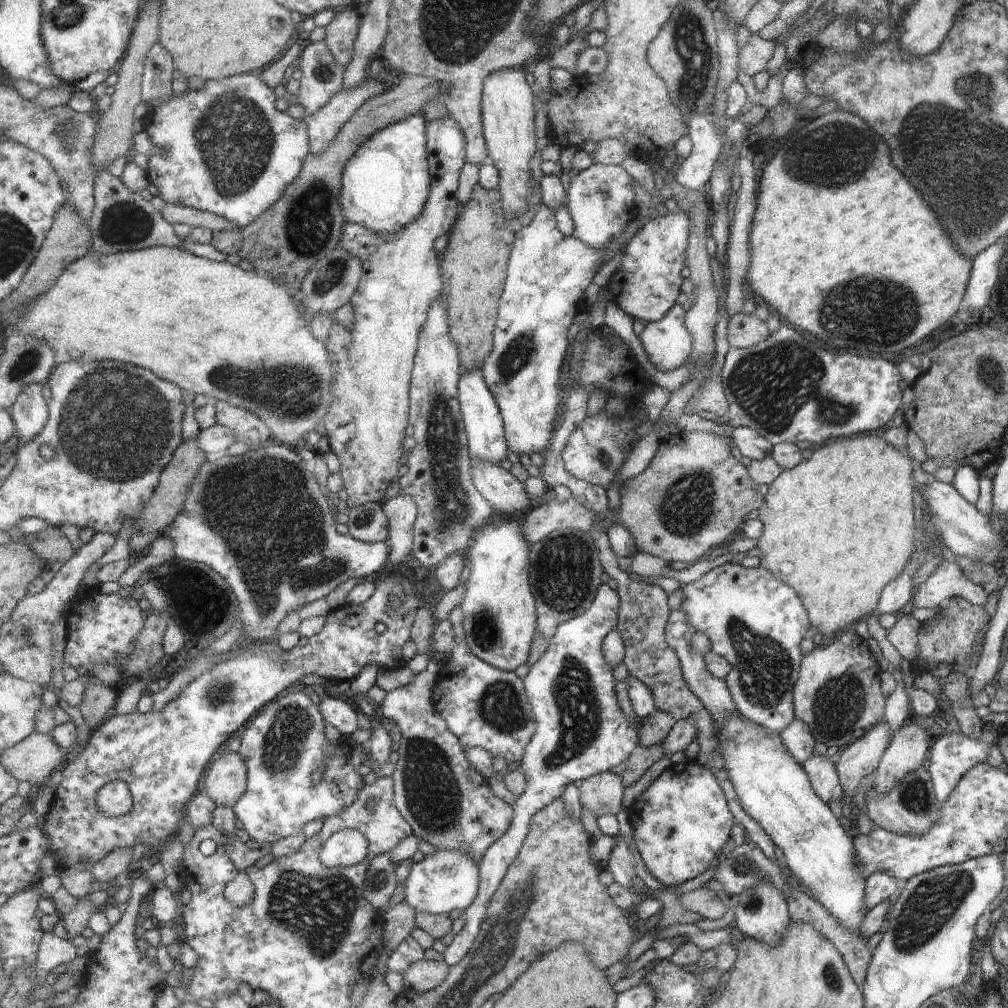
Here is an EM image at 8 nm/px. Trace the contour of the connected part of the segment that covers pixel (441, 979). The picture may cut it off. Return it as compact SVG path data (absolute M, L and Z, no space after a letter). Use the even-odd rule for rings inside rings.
M445 959L440 961L421 960L414 964L405 976L407 988L419 992L430 992L442 986L451 973L451 966Z

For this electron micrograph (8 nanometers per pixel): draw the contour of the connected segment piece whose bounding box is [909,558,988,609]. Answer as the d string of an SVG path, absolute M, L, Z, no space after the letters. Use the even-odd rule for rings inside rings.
M946 558L926 582L915 587L909 609L942 606L952 597L965 598L970 604L981 607L988 602L984 587L968 579L955 562Z

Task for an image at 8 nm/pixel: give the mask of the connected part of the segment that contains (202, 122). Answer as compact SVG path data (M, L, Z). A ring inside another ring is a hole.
M252 72L210 80L202 90L190 89L186 94L174 96L170 102L148 106L148 114L140 128L145 129L153 144L161 148L158 154L149 158L147 169L155 192L166 203L182 204L226 217L239 229L262 218L300 178L311 156L308 121L278 110L276 102L278 96L274 89L260 78L259 72Z

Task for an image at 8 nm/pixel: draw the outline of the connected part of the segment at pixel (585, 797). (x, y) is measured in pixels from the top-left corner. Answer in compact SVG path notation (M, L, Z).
M610 771L592 776L583 781L580 791L581 806L605 825L622 812L626 787L618 773Z

